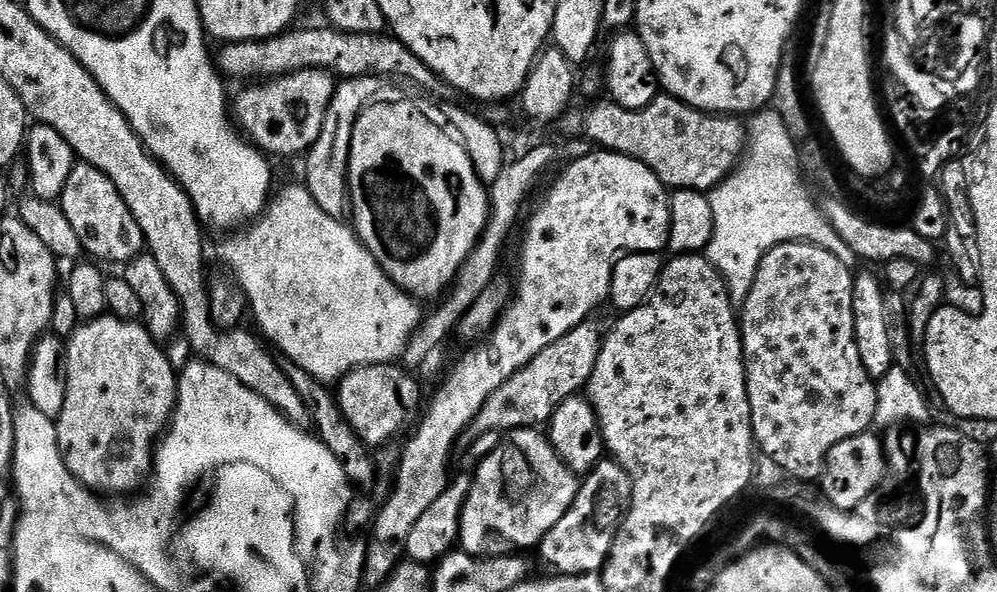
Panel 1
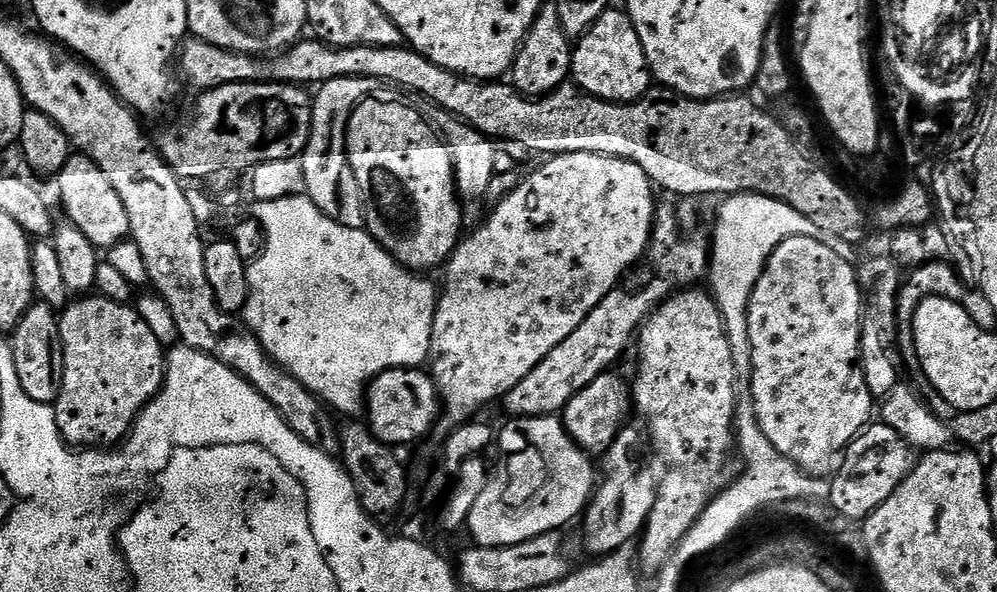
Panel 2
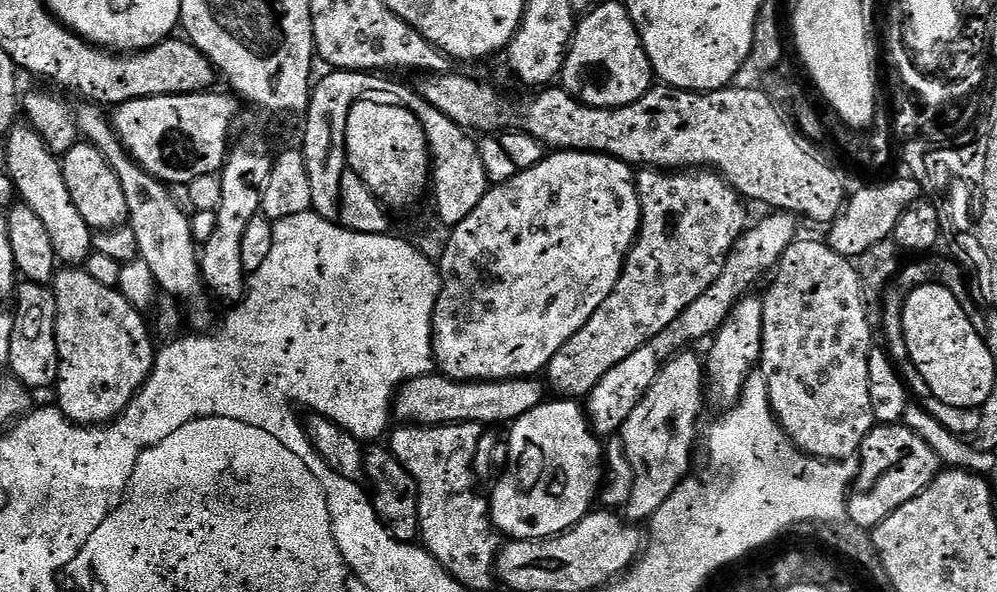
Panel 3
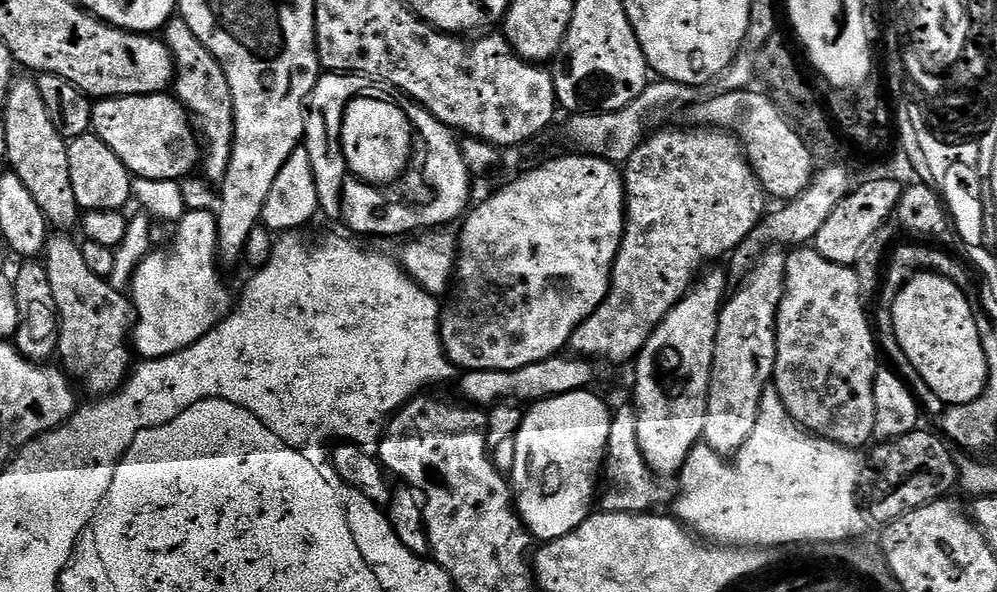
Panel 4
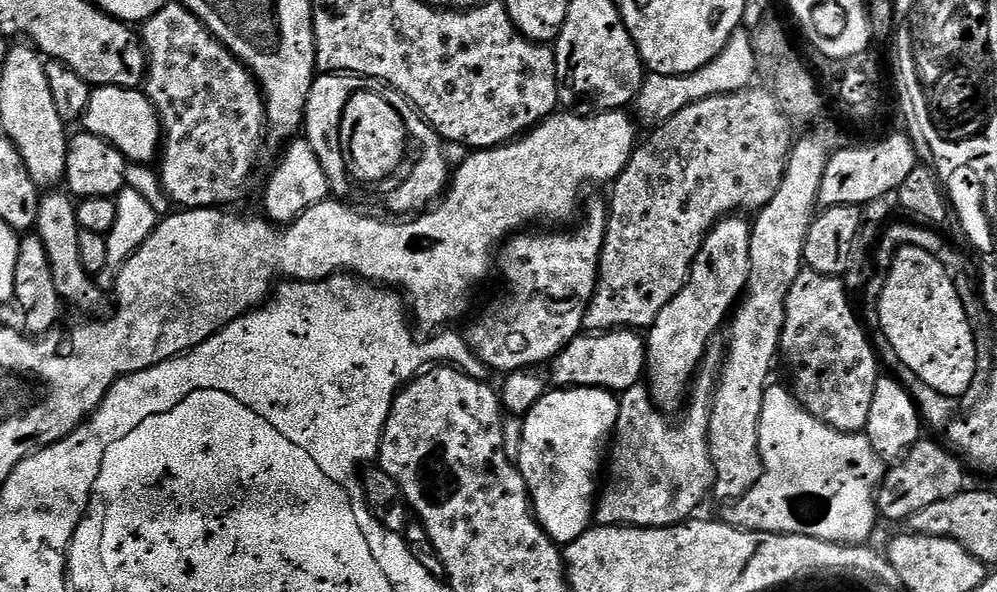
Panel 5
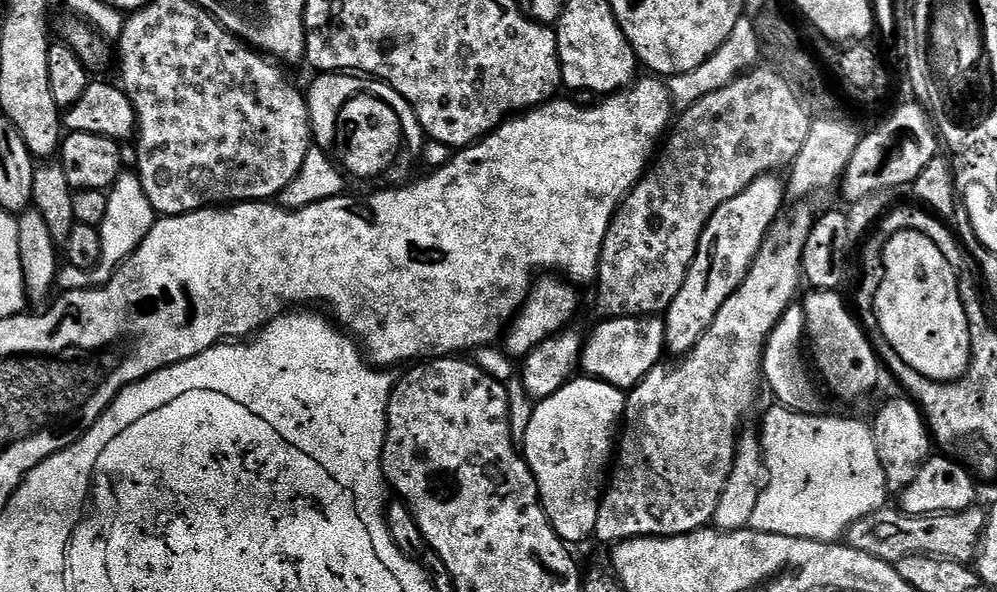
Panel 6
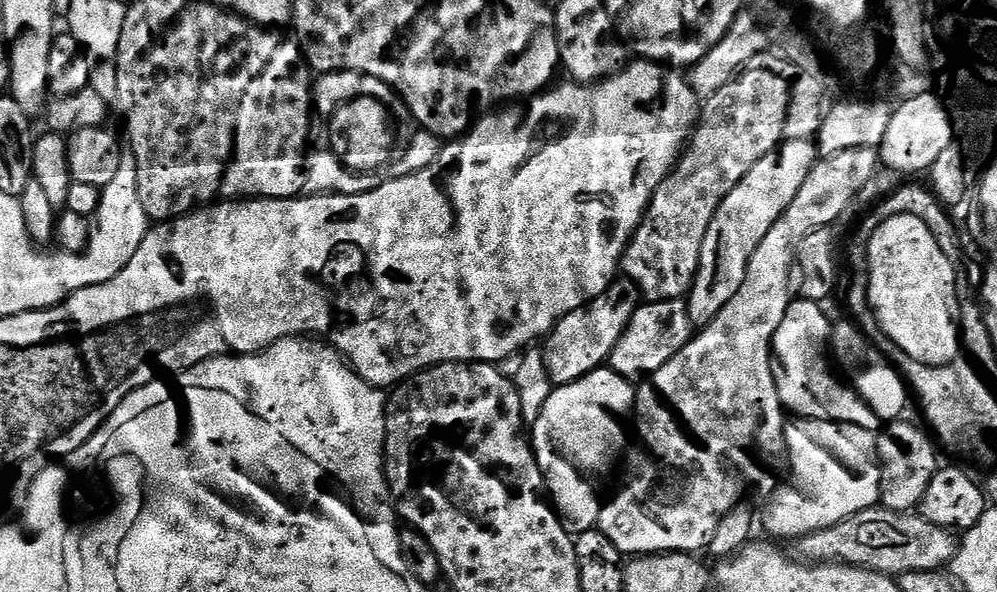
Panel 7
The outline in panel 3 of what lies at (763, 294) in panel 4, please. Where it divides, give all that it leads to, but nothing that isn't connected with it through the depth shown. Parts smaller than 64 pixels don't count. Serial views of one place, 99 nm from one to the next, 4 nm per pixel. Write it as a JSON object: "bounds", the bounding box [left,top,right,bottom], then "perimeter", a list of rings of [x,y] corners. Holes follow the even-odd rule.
{"bounds":[706,294,763,410],"perimeter":[[[749,294],[738,301],[726,322],[716,331],[711,341],[712,349],[706,356],[706,392],[720,410],[727,410],[738,402],[742,394],[744,380],[748,373],[760,363],[762,350],[762,306],[763,299],[759,295]]]}

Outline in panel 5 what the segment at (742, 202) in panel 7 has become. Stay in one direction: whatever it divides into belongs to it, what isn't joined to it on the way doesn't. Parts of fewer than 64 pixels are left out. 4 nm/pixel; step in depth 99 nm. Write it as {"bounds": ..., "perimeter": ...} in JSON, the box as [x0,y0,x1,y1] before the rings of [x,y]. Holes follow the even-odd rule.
{"bounds":[646,218,752,414],"perimeter":[[[724,218],[712,227],[688,271],[684,288],[666,305],[662,314],[658,314],[651,328],[647,329],[646,383],[652,401],[665,414],[679,413],[689,403],[694,381],[713,343],[712,335],[723,324],[725,327],[730,313],[737,307],[748,287],[752,225],[747,219],[736,219],[740,218]]]}

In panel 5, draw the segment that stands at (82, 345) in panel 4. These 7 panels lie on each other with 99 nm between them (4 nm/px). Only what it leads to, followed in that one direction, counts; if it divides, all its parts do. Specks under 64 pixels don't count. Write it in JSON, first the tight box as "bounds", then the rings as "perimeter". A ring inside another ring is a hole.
{"bounds":[34,191,102,312],"perimeter":[[[45,191],[40,198],[38,222],[34,232],[35,235],[42,238],[42,246],[46,246],[46,258],[50,258],[50,271],[54,274],[54,286],[58,290],[61,301],[65,305],[73,304],[74,307],[88,312],[91,308],[99,306],[102,291],[95,279],[89,276],[87,270],[82,266],[82,258],[78,255],[80,223],[76,205],[77,201],[67,191]]]}

